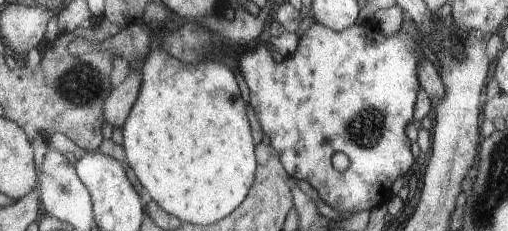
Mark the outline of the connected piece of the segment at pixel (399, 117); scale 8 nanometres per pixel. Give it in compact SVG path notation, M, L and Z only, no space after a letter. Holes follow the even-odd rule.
M369 17L363 19L354 26L349 26L346 30L335 31L330 27L324 26L320 23L315 23L308 28L308 30L301 33L301 37L294 51L294 54L285 57L282 62L276 63L276 66L270 72L260 72L266 70L262 68L264 64L260 62L260 54L264 54L262 48L253 50L252 52L244 52L239 59L238 70L245 78L250 89L250 106L256 112L256 118L262 126L262 130L271 140L271 145L274 150L279 151L281 154L281 162L284 164L285 169L290 173L295 180L306 180L310 186L313 186L328 206L331 206L337 212L359 212L368 210L368 208L376 208L378 205L386 204L388 196L390 196L390 186L396 178L405 176L406 172L410 170L414 162L414 156L410 152L410 138L406 135L406 126L412 122L412 102L416 102L418 90L420 90L420 82L418 82L418 74L420 73L420 64L422 58L425 58L420 44L414 40L412 34L408 34L404 29L398 30L392 36L384 36L384 33ZM336 152L344 152L349 158L349 166L345 171L338 171L332 165L332 156Z

